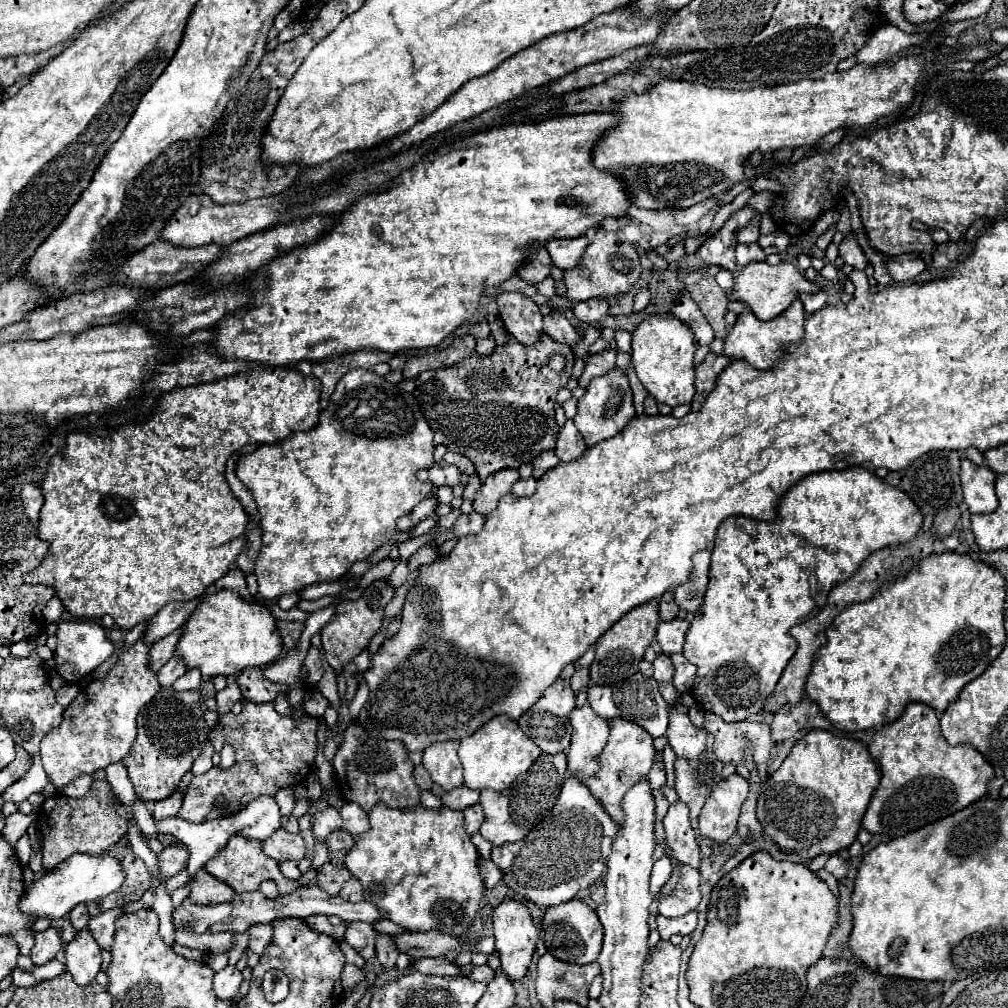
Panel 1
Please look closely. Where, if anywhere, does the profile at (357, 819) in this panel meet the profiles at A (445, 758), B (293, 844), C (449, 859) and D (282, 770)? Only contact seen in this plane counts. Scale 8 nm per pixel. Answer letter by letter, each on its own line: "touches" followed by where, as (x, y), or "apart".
A: apart
B: apart
C: touches (368, 827)
D: apart

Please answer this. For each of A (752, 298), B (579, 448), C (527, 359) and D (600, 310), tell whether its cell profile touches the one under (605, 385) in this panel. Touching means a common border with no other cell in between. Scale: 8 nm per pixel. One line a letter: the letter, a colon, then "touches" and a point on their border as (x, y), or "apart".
A: apart
B: touches (580, 433)
C: apart
D: apart

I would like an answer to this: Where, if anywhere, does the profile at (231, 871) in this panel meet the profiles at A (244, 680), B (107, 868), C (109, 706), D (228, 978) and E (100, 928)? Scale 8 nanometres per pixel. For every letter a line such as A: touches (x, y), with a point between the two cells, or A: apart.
A: apart
B: apart
C: apart
D: apart
E: apart

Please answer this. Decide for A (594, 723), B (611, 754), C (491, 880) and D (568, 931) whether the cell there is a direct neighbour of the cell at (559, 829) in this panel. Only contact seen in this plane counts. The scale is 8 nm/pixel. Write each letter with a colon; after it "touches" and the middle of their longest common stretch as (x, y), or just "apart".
A: touches (576, 778)
B: touches (600, 804)
C: touches (498, 868)
D: touches (560, 903)

